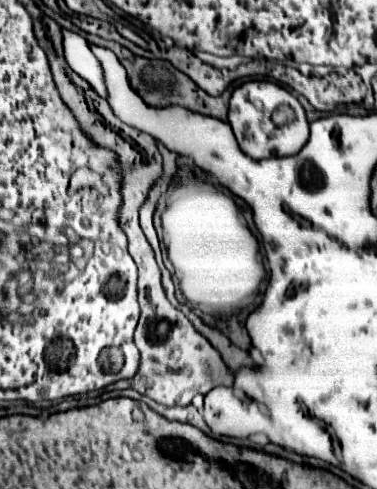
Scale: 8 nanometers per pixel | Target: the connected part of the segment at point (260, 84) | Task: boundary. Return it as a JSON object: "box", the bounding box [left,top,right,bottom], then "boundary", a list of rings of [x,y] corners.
{"box":[228,81,308,159],"boundary":[[[248,81],[240,85],[230,99],[228,123],[240,149],[252,159],[294,155],[308,139],[308,121],[302,105],[292,93],[272,81]]]}

